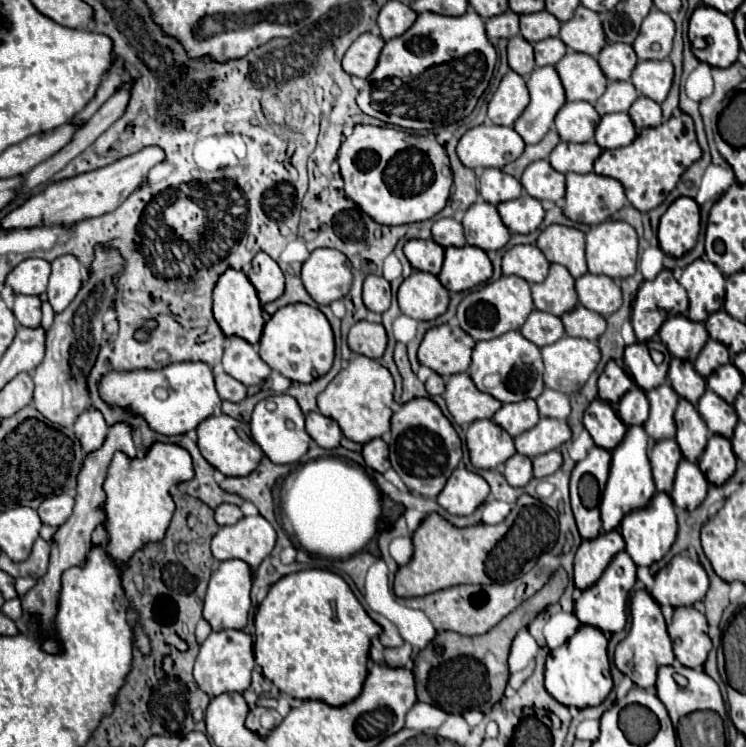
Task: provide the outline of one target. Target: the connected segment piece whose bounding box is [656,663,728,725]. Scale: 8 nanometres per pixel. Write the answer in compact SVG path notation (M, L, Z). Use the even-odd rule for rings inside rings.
M678 663L658 669L656 693L658 699L664 703L664 707L668 709L668 715L674 725L678 725L682 717L700 709L710 709L720 713L724 721L728 718L724 699L716 681L706 673L686 669ZM676 673L682 673L688 679L686 687L680 687L674 681Z

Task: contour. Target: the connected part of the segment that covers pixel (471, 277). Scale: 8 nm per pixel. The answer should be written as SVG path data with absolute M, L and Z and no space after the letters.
M448 247L444 267L438 277L448 291L466 291L492 277L492 263L480 247Z

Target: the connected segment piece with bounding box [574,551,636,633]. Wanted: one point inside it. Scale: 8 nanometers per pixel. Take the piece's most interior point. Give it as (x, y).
(603, 605)

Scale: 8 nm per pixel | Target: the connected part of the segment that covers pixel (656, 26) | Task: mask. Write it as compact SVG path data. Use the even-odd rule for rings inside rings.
M652 9L632 43L638 59L666 59L672 51L674 21L668 13Z

